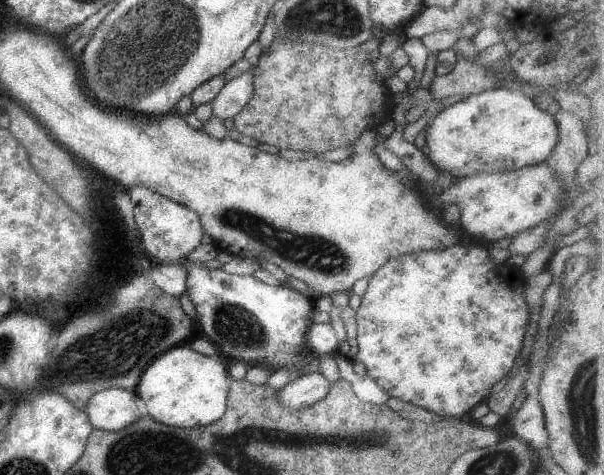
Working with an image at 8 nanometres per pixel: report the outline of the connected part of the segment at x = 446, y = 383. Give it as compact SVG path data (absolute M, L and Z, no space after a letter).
M453 245L443 249L425 250L425 252L409 252L388 260L377 269L369 278L368 287L362 296L361 304L357 310L357 343L359 351L354 361L363 363L369 378L373 378L387 394L395 396L405 402L411 402L438 416L460 418L465 412L470 412L481 401L487 400L491 388L503 377L510 375L515 360L523 348L523 338L529 323L530 310L525 301L526 277L520 267L509 265L507 262L495 264L491 254L486 248L464 245Z

